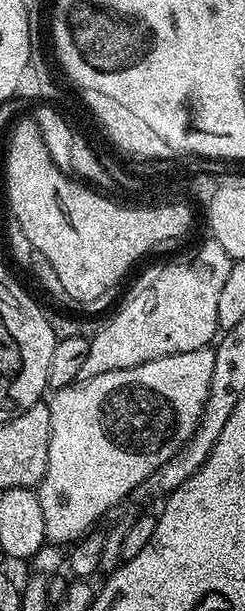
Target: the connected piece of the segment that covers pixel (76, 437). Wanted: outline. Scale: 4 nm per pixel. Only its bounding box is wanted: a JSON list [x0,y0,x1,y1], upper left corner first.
[36,347,213,546]

